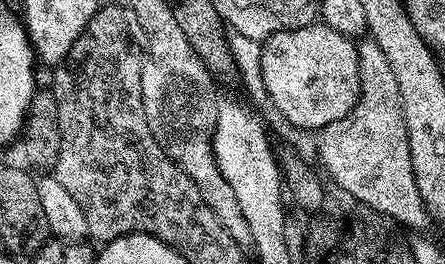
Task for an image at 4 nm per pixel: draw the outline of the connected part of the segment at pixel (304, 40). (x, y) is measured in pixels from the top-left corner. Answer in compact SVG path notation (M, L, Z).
M315 21L307 27L281 31L270 35L262 44L260 69L263 70L263 81L267 100L274 102L274 107L294 127L302 131L317 133L323 127L348 117L356 105L360 93L358 80L358 47L349 35L332 29L326 23Z

